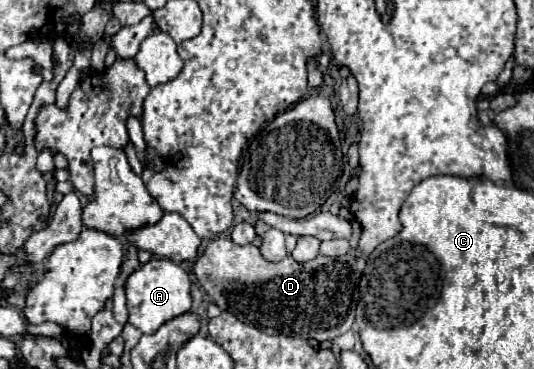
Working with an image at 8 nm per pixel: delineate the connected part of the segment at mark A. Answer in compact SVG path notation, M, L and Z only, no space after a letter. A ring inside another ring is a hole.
M152 259L134 271L126 279L126 297L128 297L128 311L130 311L130 325L140 329L142 333L154 333L166 321L184 315L192 307L190 297L190 277L188 273L170 259Z

